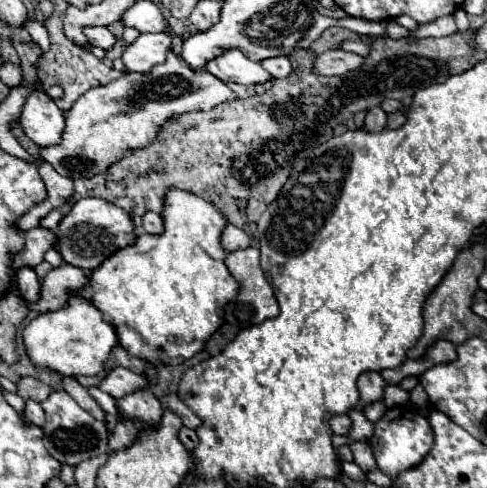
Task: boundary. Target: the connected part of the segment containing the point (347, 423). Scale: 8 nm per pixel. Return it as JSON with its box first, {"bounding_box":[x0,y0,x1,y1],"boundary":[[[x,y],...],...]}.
{"bounding_box":[328,415,352,435],"boundary":[[[334,415],[334,417],[330,417],[328,423],[336,435],[348,435],[348,431],[352,427],[352,419],[348,415]]]}

